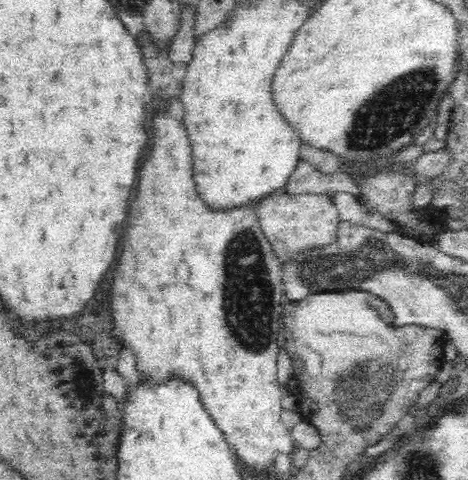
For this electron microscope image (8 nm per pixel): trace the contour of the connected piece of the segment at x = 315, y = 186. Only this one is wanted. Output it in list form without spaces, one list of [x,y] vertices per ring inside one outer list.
[[[299,162],[282,192],[286,195],[319,194],[333,195],[339,192],[352,194],[365,203],[365,195],[358,184],[346,172],[320,173],[306,162]]]

